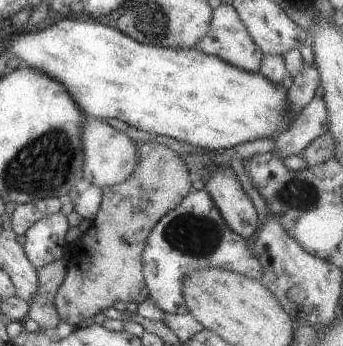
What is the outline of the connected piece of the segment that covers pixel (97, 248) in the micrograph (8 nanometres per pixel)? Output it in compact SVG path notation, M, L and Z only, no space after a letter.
M155 141L146 142L137 148L139 165L127 179L107 187L102 187L102 200L95 219L77 243L67 247L66 273L63 281L55 292L53 304L59 320L77 327L81 320L87 319L98 312L113 307L115 301L125 303L141 303L149 297L142 274L141 254L145 247L147 236L162 215L173 209L185 195L190 192L193 178L188 173L185 162L178 153Z

